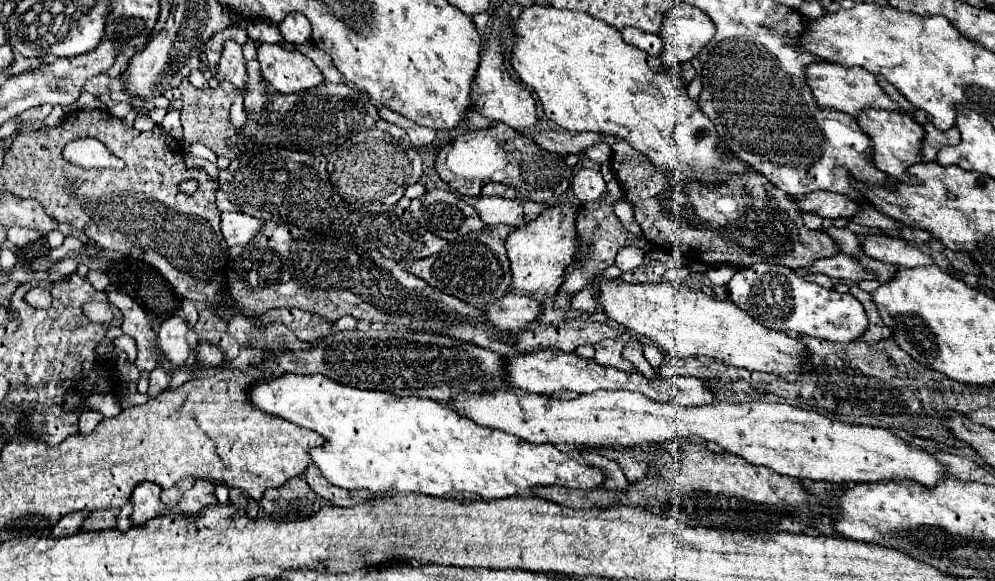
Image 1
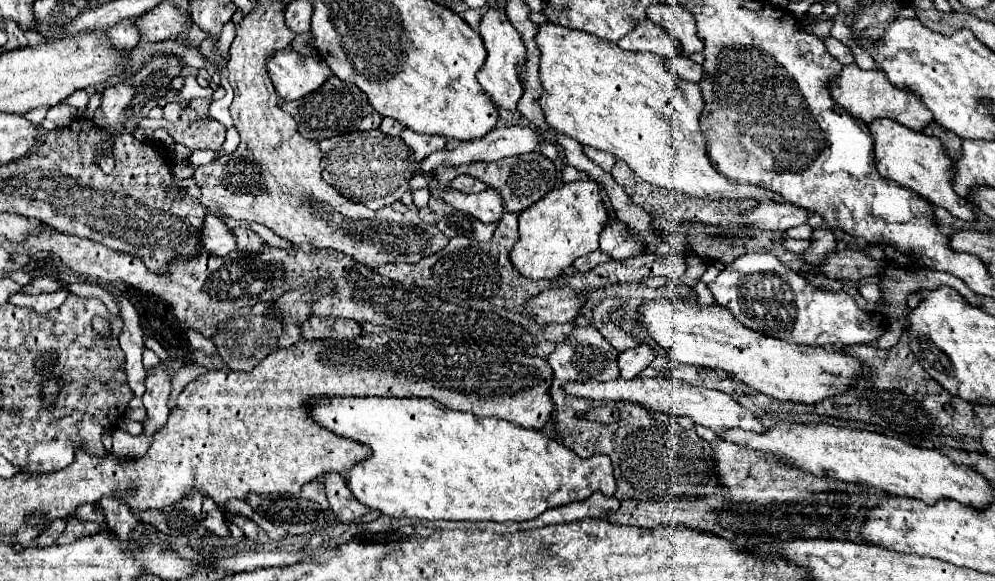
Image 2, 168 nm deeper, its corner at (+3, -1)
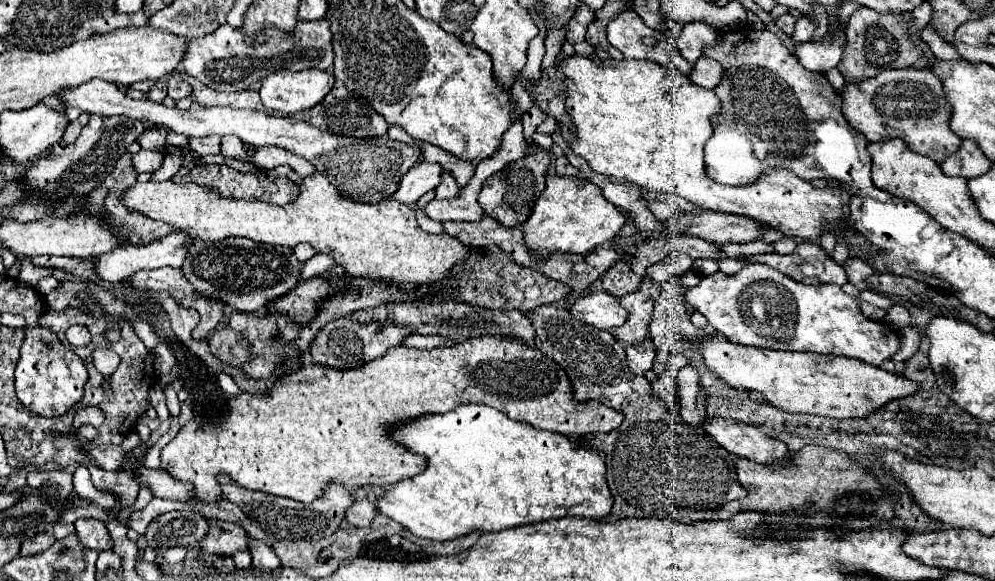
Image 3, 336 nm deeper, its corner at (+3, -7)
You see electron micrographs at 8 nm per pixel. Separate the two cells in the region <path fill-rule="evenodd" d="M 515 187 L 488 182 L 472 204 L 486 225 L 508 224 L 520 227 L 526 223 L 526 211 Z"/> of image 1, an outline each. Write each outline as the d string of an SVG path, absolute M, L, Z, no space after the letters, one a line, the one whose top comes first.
M488 182L481 189L482 196L500 196L500 198L520 199L519 193L515 187L498 182Z
M478 196L472 204L486 225L508 224L520 227L526 223L526 211L522 199L507 199L500 196Z

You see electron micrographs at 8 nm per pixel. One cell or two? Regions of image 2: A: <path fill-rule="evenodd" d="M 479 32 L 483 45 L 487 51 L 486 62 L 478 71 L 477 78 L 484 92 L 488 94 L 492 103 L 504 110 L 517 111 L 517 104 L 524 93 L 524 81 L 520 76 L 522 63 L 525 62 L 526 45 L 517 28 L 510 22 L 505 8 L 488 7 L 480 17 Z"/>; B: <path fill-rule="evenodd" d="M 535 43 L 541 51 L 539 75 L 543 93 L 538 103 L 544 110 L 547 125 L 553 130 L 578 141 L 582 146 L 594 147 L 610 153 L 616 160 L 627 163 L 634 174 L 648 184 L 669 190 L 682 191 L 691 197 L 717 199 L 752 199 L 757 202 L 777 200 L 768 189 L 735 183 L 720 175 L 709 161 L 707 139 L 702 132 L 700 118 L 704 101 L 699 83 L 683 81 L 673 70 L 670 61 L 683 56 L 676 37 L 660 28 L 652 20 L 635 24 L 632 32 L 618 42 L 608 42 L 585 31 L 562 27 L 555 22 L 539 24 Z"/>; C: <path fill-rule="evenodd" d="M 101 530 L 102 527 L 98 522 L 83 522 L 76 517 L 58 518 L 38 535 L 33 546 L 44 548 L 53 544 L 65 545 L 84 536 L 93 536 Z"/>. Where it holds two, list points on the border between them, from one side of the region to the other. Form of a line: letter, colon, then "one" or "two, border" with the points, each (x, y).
A: one
B: two, border (617, 42), (624, 49), (652, 52), (663, 56), (669, 61)
C: two, border (67, 518), (63, 531), (55, 539), (55, 543)

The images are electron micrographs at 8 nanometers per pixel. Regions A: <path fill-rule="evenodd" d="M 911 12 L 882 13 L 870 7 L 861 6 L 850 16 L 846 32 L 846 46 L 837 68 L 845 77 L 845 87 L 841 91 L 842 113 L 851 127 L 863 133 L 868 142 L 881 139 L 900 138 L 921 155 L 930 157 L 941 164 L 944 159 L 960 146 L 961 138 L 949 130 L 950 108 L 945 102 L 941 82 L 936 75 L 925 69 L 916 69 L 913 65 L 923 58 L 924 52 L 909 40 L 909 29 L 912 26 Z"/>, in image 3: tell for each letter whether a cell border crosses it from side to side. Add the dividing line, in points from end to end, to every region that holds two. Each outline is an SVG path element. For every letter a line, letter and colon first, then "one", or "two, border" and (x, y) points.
A: two, border (912, 66), (888, 68), (860, 81), (846, 82)

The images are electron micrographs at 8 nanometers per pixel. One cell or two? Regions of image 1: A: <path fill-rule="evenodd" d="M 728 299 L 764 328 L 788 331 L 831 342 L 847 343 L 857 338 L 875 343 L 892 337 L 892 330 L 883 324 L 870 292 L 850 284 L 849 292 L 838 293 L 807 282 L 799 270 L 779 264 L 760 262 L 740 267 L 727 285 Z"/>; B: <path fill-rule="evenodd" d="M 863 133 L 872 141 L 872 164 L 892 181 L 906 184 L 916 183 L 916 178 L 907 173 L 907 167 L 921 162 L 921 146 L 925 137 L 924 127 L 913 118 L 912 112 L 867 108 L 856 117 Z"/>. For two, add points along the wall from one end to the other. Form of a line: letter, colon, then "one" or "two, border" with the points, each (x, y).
A: two, border (848, 292), (862, 305), (867, 318), (867, 325), (861, 336)
B: one

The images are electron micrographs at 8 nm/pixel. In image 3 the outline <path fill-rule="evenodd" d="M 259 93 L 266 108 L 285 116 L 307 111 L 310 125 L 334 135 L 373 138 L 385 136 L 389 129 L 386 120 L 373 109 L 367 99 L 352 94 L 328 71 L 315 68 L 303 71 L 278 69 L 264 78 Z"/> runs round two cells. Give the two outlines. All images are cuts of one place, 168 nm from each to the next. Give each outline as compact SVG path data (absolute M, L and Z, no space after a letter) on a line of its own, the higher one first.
M310 68L303 71L278 69L264 78L259 93L266 108L279 112L280 115L291 116L307 111L322 102L336 82L337 80L331 75L331 72L320 69Z
M336 82L329 91L328 96L324 97L322 102L308 109L307 113L310 117L310 125L313 125L313 127L331 132L334 135L348 136L349 138L382 137L387 134L387 129L389 129L386 120L373 109L367 99L352 94L341 82Z

